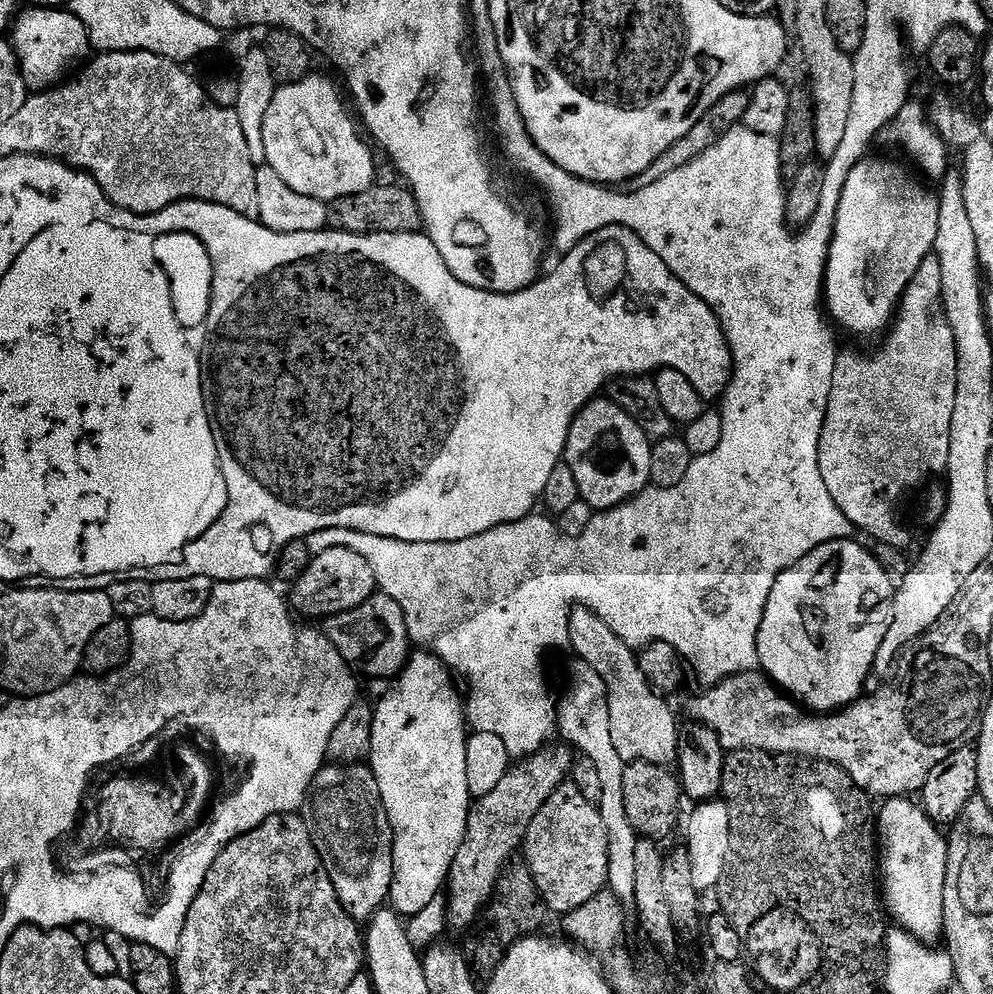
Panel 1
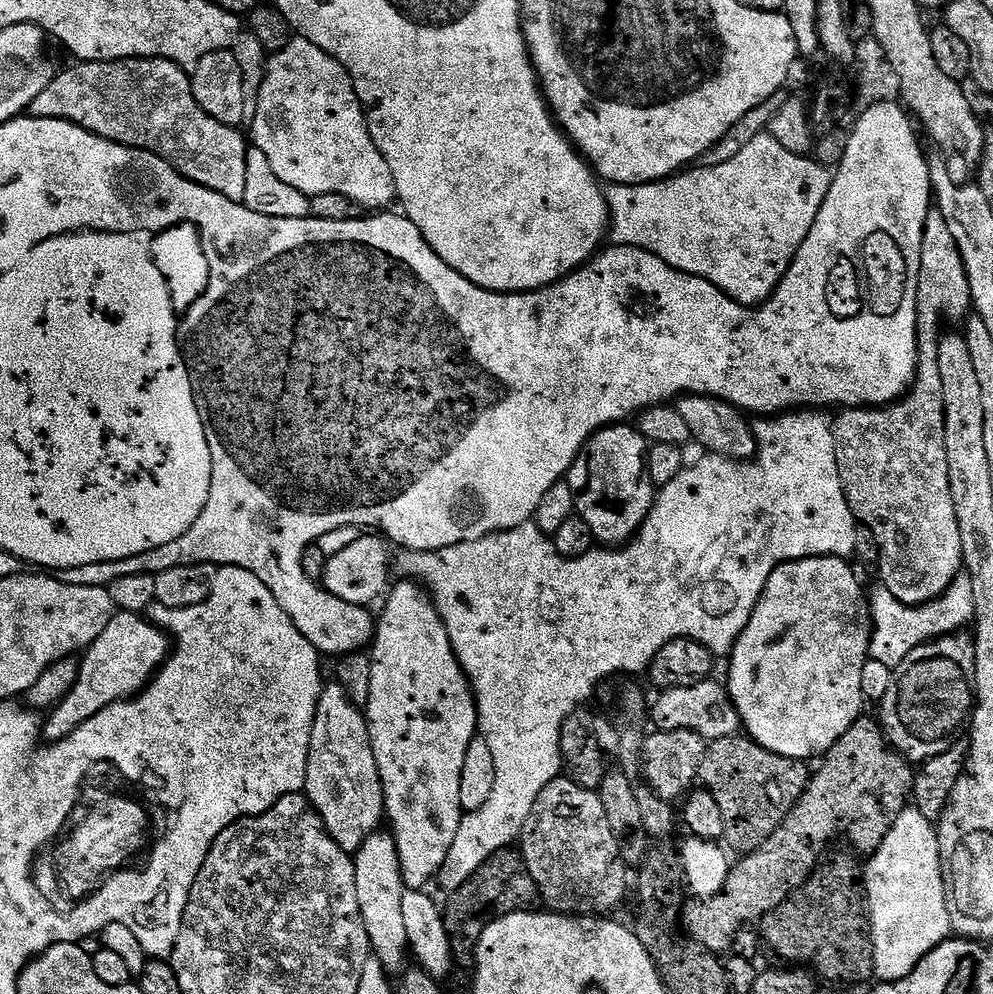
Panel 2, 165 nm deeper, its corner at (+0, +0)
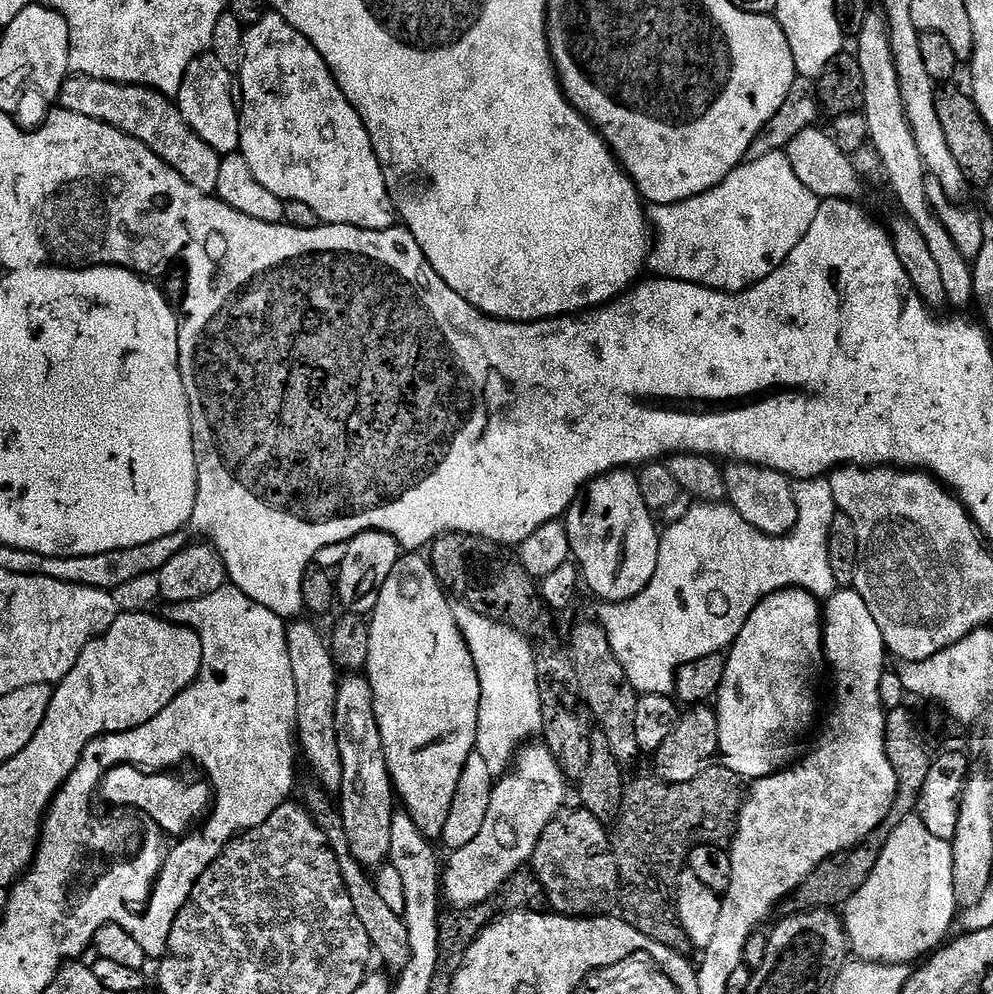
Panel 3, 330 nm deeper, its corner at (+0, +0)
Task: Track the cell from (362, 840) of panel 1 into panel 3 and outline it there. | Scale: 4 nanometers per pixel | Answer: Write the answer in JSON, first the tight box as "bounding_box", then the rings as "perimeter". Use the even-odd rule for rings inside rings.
{"bounding_box":[287,618,343,789],"perimeter":[[[304,618],[287,625],[290,662],[294,666],[294,680],[297,683],[298,742],[302,752],[308,755],[325,789],[339,789],[343,776],[343,754],[340,749],[340,731],[336,728],[336,699],[338,698],[338,665],[332,659],[332,649],[326,636],[323,636]]]}

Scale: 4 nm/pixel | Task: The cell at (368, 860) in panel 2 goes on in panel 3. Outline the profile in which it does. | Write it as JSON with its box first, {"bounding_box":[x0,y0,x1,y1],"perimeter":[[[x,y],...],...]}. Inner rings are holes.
{"bounding_box":[336,674,394,870],"perimeter":[[[348,674],[339,681],[336,699],[336,728],[340,731],[343,754],[343,776],[338,789],[338,807],[344,822],[352,853],[369,870],[376,870],[389,859],[390,822],[394,811],[394,785],[388,769],[388,753],[382,742],[374,710],[374,690],[367,675]]]}

